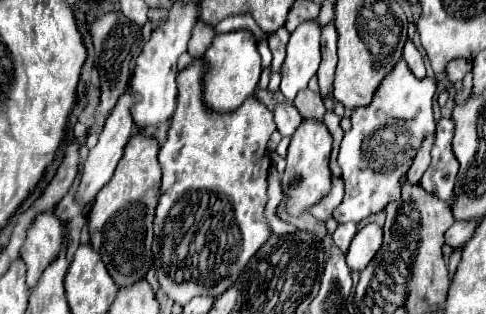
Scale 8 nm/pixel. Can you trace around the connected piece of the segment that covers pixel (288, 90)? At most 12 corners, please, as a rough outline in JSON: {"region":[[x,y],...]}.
{"region":[[307,20],[287,44],[281,94],[293,100],[321,62],[321,24]]}

